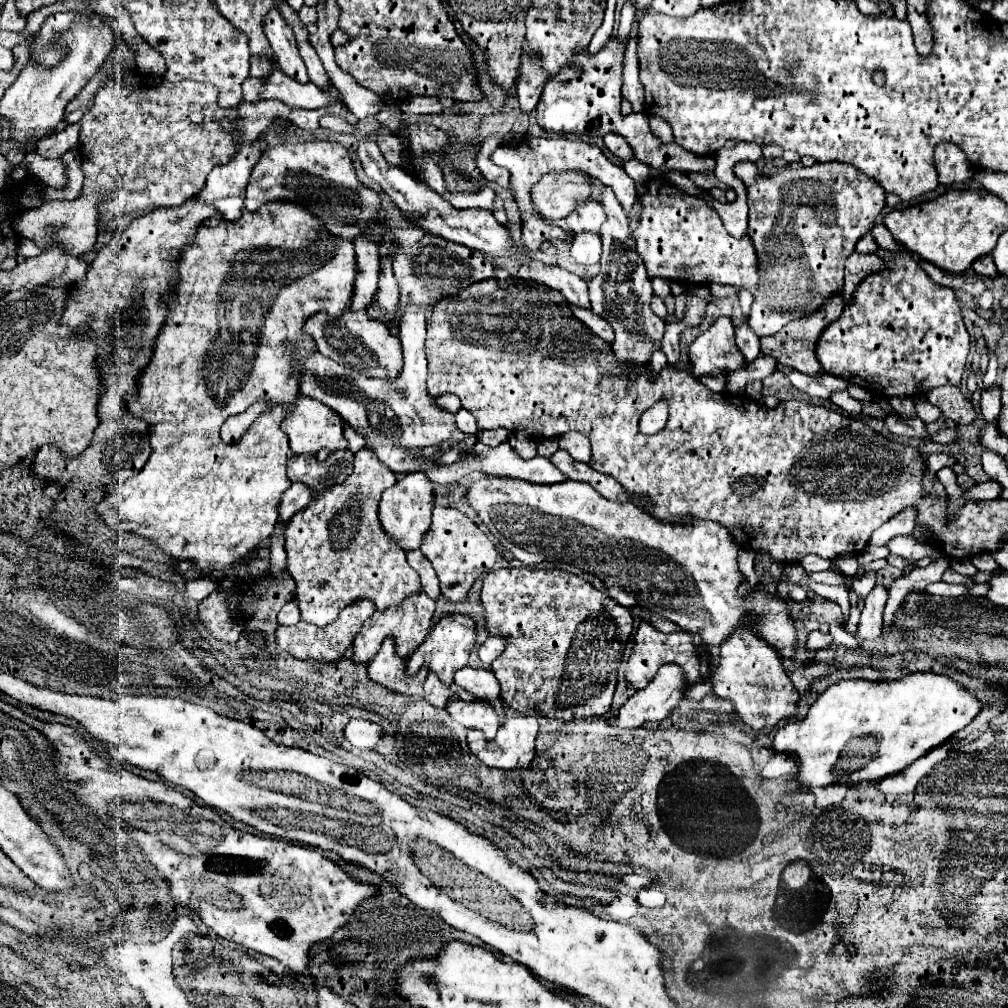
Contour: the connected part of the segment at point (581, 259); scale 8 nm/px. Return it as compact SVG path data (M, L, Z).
M580 232L576 234L576 240L572 242L572 258L578 264L584 266L594 266L600 262L600 236L592 236L592 232Z

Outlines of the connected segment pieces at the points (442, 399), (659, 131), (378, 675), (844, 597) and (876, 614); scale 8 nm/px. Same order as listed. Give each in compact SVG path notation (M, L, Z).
M442 394L442 396L436 398L436 402L438 402L442 408L450 410L452 414L456 414L456 412L462 408L462 406L460 406L460 400L458 400L456 396L452 396L452 394Z
M648 116L648 120L650 120L650 128L652 128L654 136L656 136L660 142L664 142L664 144L674 142L672 128L670 128L670 126L660 118L660 116Z
M386 638L374 660L368 664L368 674L372 682L378 682L386 686L392 692L400 694L412 694L422 696L424 694L424 680L428 674L428 668L420 668L414 676L406 674L406 660L398 656L396 644L392 638Z
M824 586L822 596L824 596L824 598L830 598L830 600L836 602L836 604L840 604L840 606L842 606L842 612L844 612L844 618L848 618L848 606L850 606L848 590L844 590L844 588L840 588L840 586Z
M878 584L872 588L872 592L866 598L866 606L860 616L858 624L858 636L864 640L874 640L882 634L882 614L888 600L888 588Z

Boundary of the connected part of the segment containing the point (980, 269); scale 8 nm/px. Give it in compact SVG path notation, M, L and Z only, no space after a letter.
M984 256L984 258L976 260L976 262L972 264L972 268L974 268L974 272L976 272L976 274L984 274L984 276L990 276L990 278L998 276L996 266L994 266L994 262L992 262L992 258L990 258L990 256Z

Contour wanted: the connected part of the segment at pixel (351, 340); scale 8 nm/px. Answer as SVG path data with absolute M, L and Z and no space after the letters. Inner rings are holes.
M348 308L348 312L340 316L340 320L332 320L332 316L324 316L324 314L312 316L312 320L308 320L304 330L316 336L316 346L320 354L336 360L338 364L346 364L346 368L364 372L368 368L382 366L388 374L388 380L396 380L402 372L404 360L402 360L400 340L396 340L396 336L392 336L392 332L384 324L376 324L374 320L368 320L368 316L364 316L364 310L352 312Z

